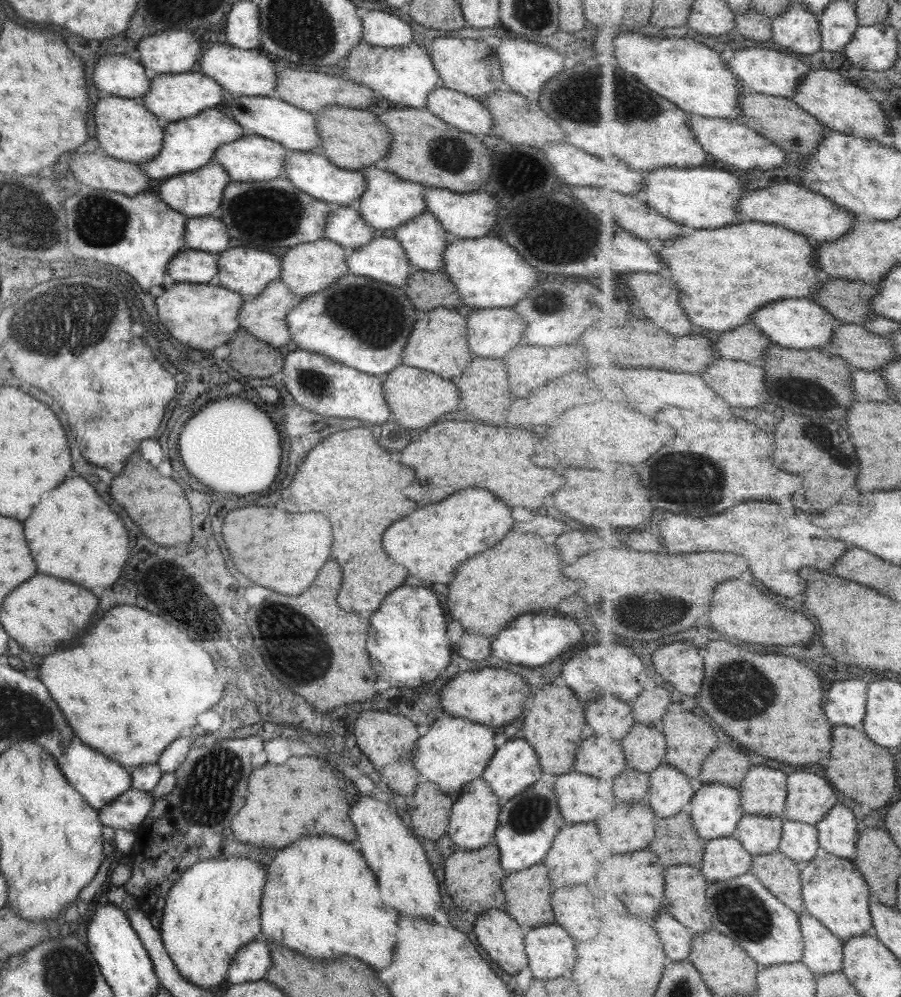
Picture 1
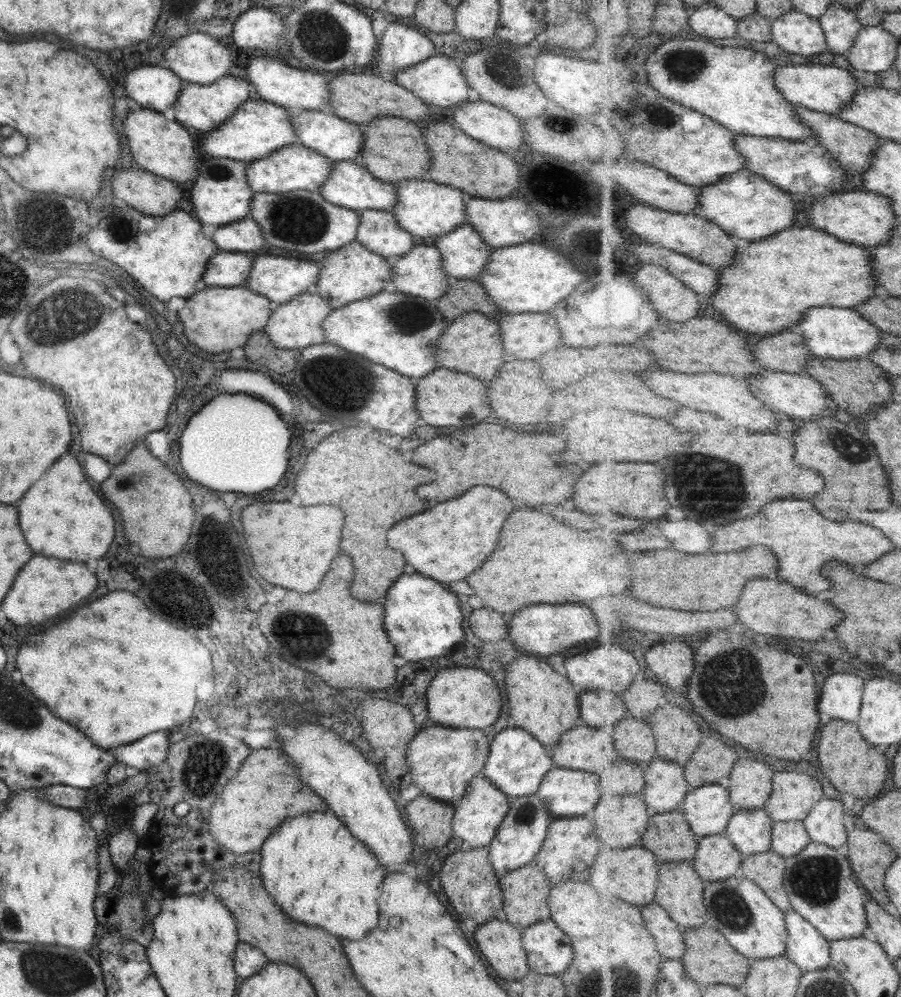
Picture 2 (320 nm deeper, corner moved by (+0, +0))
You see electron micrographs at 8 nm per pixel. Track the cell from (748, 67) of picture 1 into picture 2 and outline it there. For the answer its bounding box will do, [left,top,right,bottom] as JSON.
[776,62,860,115]

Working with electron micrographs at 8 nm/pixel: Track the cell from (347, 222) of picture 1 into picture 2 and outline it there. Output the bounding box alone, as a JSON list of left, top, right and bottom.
[355,211,413,260]

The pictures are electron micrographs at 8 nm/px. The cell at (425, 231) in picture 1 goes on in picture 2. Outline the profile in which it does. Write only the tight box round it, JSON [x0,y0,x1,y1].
[433,225,491,280]

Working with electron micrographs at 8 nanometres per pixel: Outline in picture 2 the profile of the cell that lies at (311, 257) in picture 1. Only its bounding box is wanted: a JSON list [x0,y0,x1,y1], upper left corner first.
[314,241,393,308]

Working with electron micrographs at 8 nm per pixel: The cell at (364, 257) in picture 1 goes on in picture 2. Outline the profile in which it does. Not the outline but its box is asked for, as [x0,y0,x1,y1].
[388,244,450,302]

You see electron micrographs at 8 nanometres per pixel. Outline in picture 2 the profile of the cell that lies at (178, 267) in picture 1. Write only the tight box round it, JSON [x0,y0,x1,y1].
[202,250,252,287]

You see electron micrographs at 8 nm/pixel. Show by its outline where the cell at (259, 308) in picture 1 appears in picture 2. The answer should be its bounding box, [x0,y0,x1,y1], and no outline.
[262,291,332,352]

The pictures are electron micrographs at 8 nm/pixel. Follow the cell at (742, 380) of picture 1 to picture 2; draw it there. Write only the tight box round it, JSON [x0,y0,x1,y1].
[749,370,833,420]

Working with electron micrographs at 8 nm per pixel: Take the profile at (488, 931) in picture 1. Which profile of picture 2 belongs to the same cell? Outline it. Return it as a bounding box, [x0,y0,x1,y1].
[475,920,527,980]

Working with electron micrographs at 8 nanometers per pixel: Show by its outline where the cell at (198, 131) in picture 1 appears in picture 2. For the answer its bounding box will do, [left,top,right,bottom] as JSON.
[197,98,297,164]

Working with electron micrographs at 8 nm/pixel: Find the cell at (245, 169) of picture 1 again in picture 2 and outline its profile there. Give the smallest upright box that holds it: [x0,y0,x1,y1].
[246,141,332,193]

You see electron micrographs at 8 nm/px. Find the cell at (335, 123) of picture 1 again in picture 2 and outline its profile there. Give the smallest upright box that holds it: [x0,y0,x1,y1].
[357,117,430,184]

